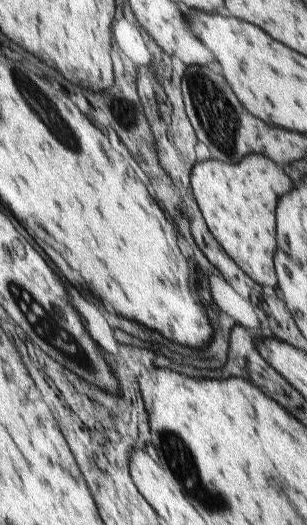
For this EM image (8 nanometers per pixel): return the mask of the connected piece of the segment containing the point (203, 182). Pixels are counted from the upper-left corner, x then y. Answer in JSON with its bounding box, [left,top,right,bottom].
[190,153,291,290]

